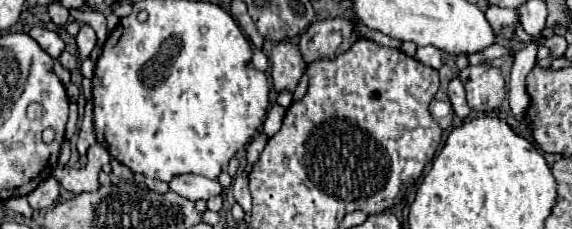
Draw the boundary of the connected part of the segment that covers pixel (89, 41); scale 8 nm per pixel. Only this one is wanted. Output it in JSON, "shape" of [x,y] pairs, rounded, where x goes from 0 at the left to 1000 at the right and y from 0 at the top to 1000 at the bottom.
{"shape":[[[142,109],[131,170],[135,170],[135,205],[138,205],[138,249],[142,249],[142,266],[149,266],[170,188],[166,135],[156,109]]]}

